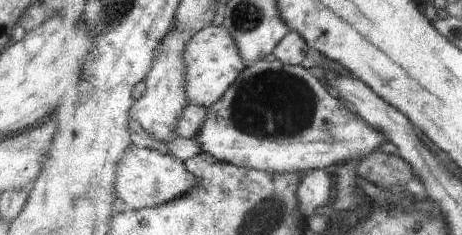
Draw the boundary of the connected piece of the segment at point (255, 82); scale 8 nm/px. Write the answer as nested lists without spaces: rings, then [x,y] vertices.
[[[262,59],[249,67],[226,95],[209,108],[209,118],[200,135],[203,151],[216,159],[249,170],[275,171],[276,174],[308,173],[352,162],[354,158],[362,159],[380,149],[386,141],[385,134],[374,129],[360,113],[339,101],[316,72],[278,59],[273,62]]]

